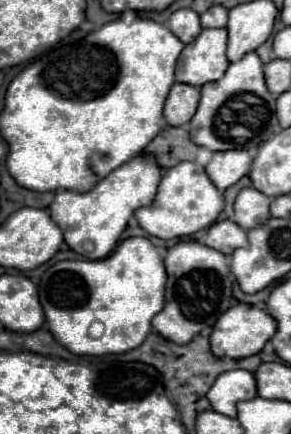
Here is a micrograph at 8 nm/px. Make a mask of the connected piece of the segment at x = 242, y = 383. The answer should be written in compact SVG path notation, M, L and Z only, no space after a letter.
M232 370L220 374L208 392L212 410L230 418L236 418L236 404L240 400L252 398L256 398L256 380L248 370Z

